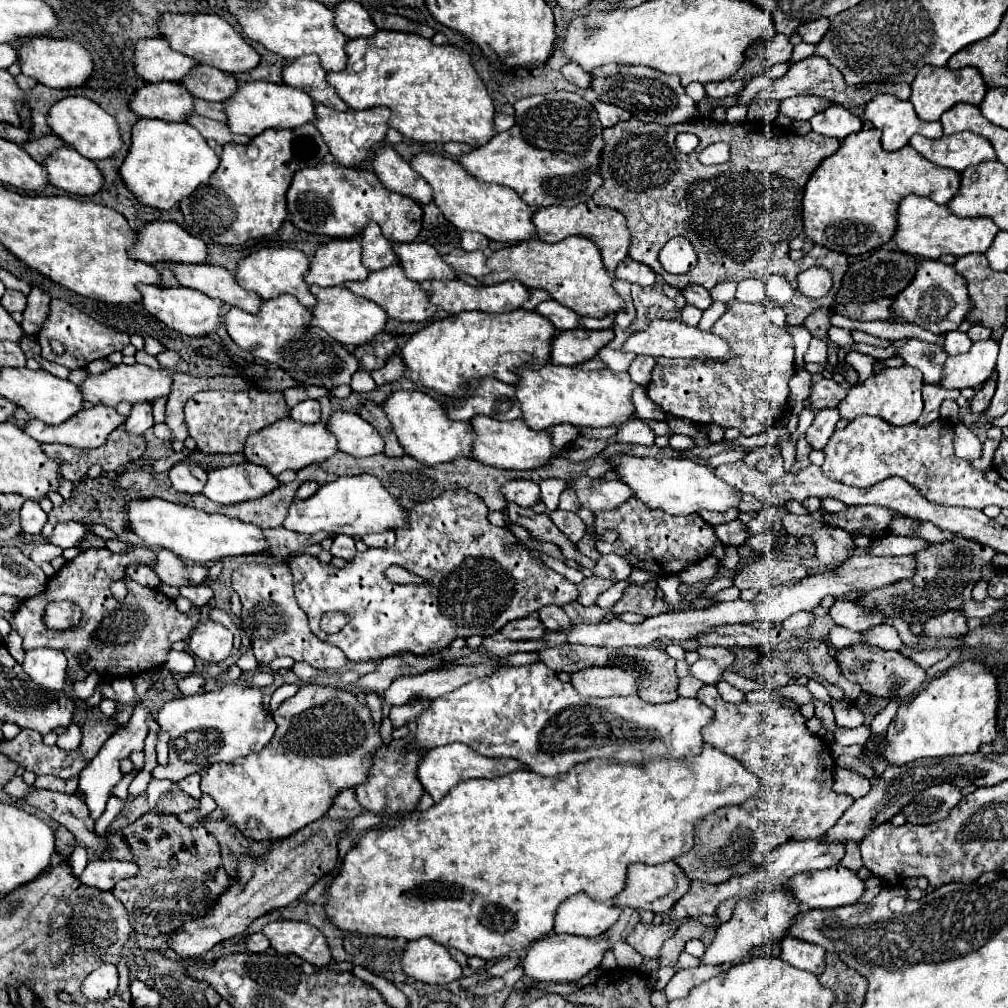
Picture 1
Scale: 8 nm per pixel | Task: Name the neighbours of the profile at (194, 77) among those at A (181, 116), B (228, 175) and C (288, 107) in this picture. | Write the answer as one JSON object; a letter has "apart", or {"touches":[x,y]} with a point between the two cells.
{"A":{"touches":[188,90]},"B":"apart","C":{"touches":[233,94]}}

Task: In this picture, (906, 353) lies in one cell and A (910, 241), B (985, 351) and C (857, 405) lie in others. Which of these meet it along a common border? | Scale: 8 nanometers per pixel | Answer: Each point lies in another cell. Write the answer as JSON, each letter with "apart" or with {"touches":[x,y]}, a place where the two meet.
{"A":"apart","B":{"touches":[941,370]},"C":{"touches":[918,370]}}

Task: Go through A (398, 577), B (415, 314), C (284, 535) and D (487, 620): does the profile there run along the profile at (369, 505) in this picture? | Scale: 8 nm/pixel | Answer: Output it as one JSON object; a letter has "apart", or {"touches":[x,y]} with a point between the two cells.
{"A":"apart","B":"apart","C":{"touches":[305,532]},"D":{"touches":[408,521]}}

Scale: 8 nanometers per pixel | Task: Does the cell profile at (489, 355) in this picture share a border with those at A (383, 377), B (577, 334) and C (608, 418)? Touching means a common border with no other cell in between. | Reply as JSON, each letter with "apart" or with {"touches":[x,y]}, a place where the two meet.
{"A":{"touches":[402,362]},"B":{"touches":[549,346]},"C":{"touches":[527,365]}}

